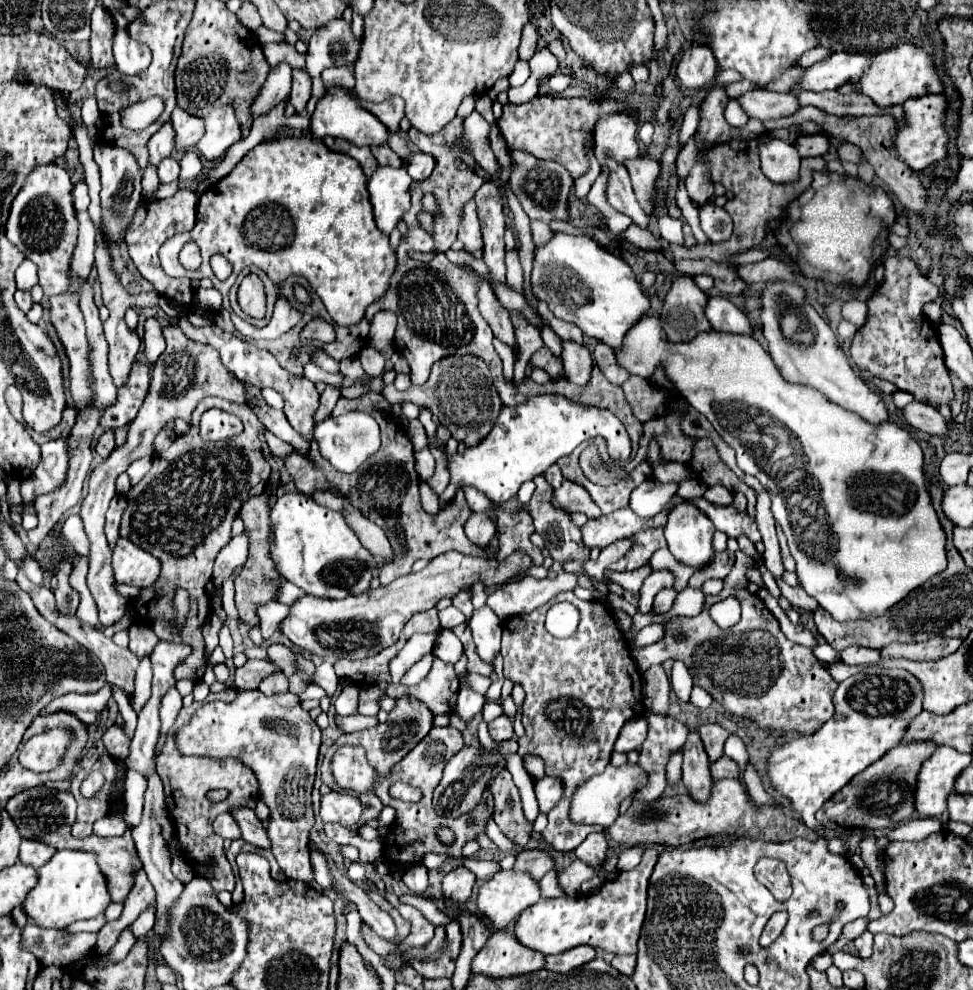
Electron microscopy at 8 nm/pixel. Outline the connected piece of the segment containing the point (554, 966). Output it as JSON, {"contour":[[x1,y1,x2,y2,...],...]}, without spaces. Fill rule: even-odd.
{"contour":[[576,946,572,950,566,950,562,954,554,954,546,958,546,968,554,972,570,972,590,960,596,958,596,950,592,946]]}

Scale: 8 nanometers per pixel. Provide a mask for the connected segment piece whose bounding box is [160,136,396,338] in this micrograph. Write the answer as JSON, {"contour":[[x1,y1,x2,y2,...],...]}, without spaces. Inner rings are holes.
{"contour":[[280,136,252,148,226,178,204,190,198,200,196,226,190,232,170,238,170,242,166,242,166,246,160,250,160,262,168,276,186,276,190,280,210,278,214,288,224,298,224,308,230,312,232,322,240,334,250,338,278,338,300,322,302,312,294,310,290,304,276,304,274,316,264,328,256,328,238,318,228,306,228,290,240,270,246,266,260,266,274,282,280,282,288,276,304,276,312,284,314,292,322,298,330,318,338,326,352,326,364,318,364,312,370,304,386,294,390,278,396,270,396,252,392,250,388,236,378,230,374,214,370,214,370,200,366,198,366,176,358,162,346,154,328,150,320,140,314,138],[190,240,194,240,202,252,202,266,198,270,186,270,178,260,182,246],[212,254,222,254,230,260,234,270,226,282,212,274,208,266,208,258]]}

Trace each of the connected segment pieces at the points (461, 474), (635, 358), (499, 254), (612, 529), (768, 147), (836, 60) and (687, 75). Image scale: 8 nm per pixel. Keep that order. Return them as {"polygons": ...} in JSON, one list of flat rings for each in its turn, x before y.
{"polygons":[[[560,394,530,396,526,402,514,408,502,406,498,422,484,442,468,448,464,454,446,454,452,478,441,495,440,507,443,509,445,502,454,497,454,492,466,484,484,492,492,502,506,502,516,496,522,482,542,474,548,466,558,462,562,456,572,454,574,448,594,436,606,438,608,452,614,460,628,460,630,438,624,424,608,410,584,406]],[[648,314,648,316,642,318,642,322,638,322,638,326,634,326,634,330,630,330,630,334,626,334,624,350,618,350,616,358,630,374,642,376,642,378,648,378,654,372,654,368,660,364,664,368,666,376,674,382,676,390,688,400,688,404,694,410,698,410,700,414,704,414,710,420,710,424,714,426,714,430,722,436,722,440,730,448,734,448,738,466,746,474,758,478,760,484,770,494,774,520,782,526,782,530,786,534,790,554,796,560,796,574,802,582,802,588,812,598,816,598,818,604,824,610,828,610,836,622,852,622,852,620,860,620,860,618,882,616,890,606,894,606,904,596,908,596,908,592,922,586,930,576,934,576,934,574,938,574,946,568,946,532,944,532,944,528,942,528,942,524,936,516,932,496,926,490,926,476,924,476,924,468,922,468,924,466,924,454,922,454,920,446,916,444,916,440,904,428,900,428,892,422,870,424,864,418,860,418,858,414,842,410,842,406,836,406,820,390,806,386,806,384,794,384,794,382,784,380,778,366,770,358,770,354,754,338,746,338,746,336,718,334,716,330,710,330,710,332,700,332,694,340,690,340,682,346,674,346,668,340,664,340,660,320,656,316]],[[494,182,482,184,474,194,478,220,484,236,484,262,492,270,494,282,504,282,506,266,504,266,504,228,506,228,506,216,504,216,504,202,502,202,502,190]],[[672,498,666,504,666,508,654,518,640,518,630,508,626,508,626,510,616,510,610,516,602,516,600,520,588,520,580,528,582,544,590,550,596,548,596,546,602,550,610,542,616,542,620,538,630,538,644,528,664,526,666,524,666,510,670,510,670,506,674,506,674,502,678,502,678,498]],[[770,138,758,144,758,154,762,162,762,172,774,182,798,180,800,156,796,148,784,140]],[[834,52,830,58,806,68,798,90,836,90,846,82,856,82,870,68,874,56,858,52]],[[706,46,688,48,676,64,678,80,688,90,700,90,708,86,714,80,716,72,718,72,716,58,712,56,710,48]]]}

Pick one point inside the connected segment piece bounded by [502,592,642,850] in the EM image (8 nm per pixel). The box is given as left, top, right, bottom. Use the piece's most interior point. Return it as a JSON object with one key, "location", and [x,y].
{"location":[579,691]}

